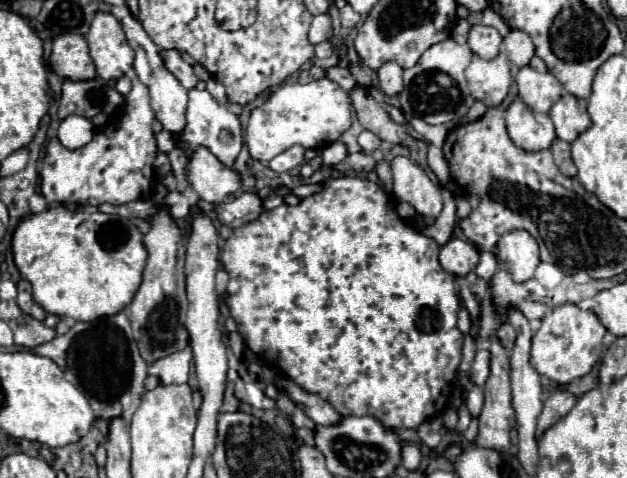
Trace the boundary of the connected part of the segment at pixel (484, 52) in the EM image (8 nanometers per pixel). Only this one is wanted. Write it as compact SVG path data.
M477 24L469 30L469 42L467 42L469 48L485 60L491 60L501 52L501 42L503 42L501 34L489 26Z

